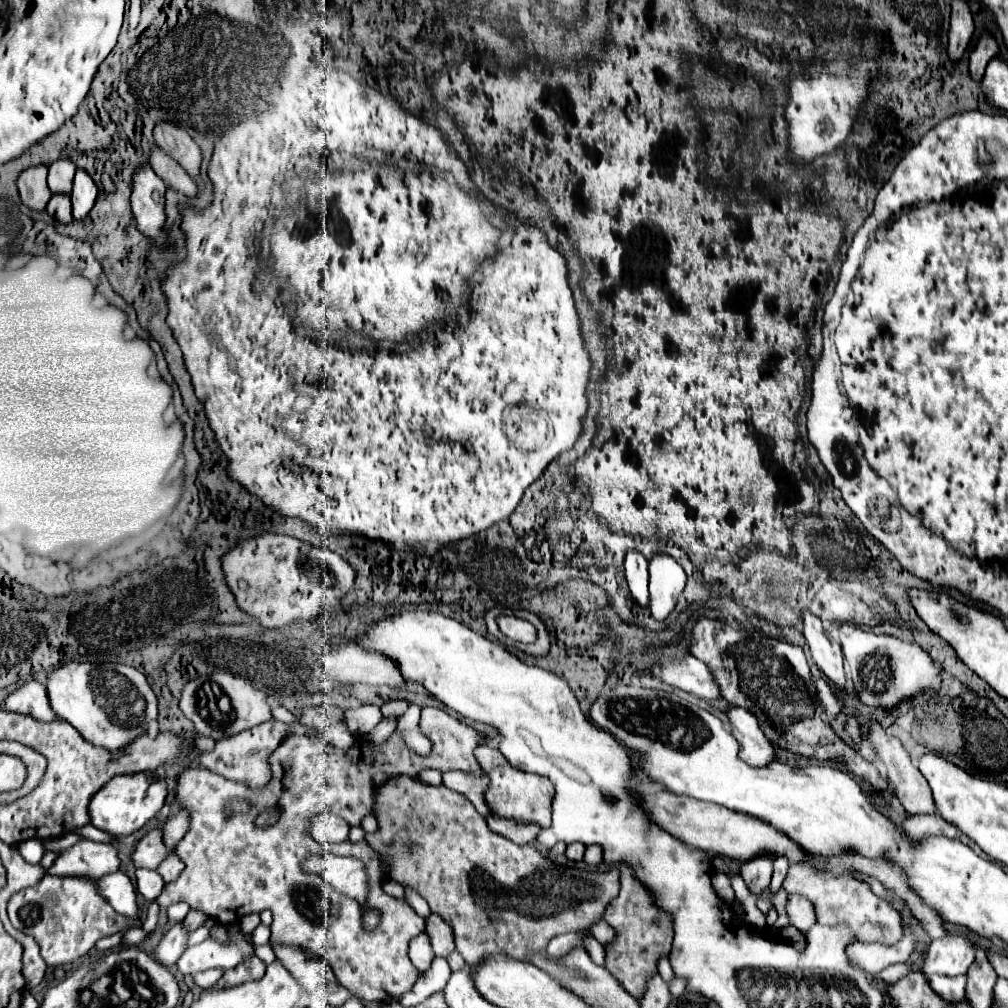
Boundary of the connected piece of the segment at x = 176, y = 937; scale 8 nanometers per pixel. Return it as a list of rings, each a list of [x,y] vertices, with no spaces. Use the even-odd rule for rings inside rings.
[[[176,923],[172,925],[172,929],[168,929],[162,937],[162,941],[150,951],[150,955],[164,967],[174,967],[178,957],[184,953],[186,949],[186,939],[188,939],[188,931]]]

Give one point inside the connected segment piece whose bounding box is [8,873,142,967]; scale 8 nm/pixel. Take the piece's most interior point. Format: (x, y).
(66, 916)

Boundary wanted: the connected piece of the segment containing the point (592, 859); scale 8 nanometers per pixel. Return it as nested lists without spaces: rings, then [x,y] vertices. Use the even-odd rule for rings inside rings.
[[[590,845],[586,849],[586,855],[584,855],[584,861],[588,865],[598,865],[602,861],[602,847],[600,845]]]

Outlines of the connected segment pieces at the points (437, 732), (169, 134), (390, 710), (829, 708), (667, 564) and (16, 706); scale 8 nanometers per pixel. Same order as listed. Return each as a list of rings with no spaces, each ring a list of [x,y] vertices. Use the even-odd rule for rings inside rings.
[[[424,707],[420,731],[432,741],[428,755],[418,755],[408,749],[398,731],[376,747],[368,737],[364,737],[364,741],[360,737],[360,743],[356,741],[346,751],[328,745],[322,737],[290,735],[268,757],[272,777],[262,789],[250,789],[240,781],[224,779],[208,769],[184,769],[176,779],[174,791],[168,793],[166,803],[190,815],[190,827],[174,849],[186,863],[186,869],[176,881],[165,883],[157,899],[160,913],[156,931],[164,931],[166,927],[167,907],[180,901],[206,913],[206,917],[218,919],[222,925],[236,923],[246,913],[270,909],[274,915],[270,939],[304,947],[326,959],[338,983],[360,999],[390,1001],[406,993],[420,977],[408,959],[408,941],[424,931],[426,921],[406,901],[382,891],[386,862],[366,841],[320,843],[308,833],[308,827],[310,819],[320,813],[344,817],[348,825],[360,827],[366,815],[376,817],[376,791],[396,775],[418,779],[426,769],[440,769],[442,773],[462,769],[476,775],[482,771],[474,759],[474,749],[484,741],[484,735],[476,729],[450,717],[442,709]],[[238,797],[250,805],[248,813],[228,811],[228,805]],[[264,809],[276,811],[278,819],[272,825],[258,827],[256,819]],[[326,853],[356,857],[366,865],[366,903],[381,912],[381,923],[374,931],[362,931],[359,903],[348,899],[348,895],[336,895],[319,876],[302,870],[301,864],[308,855]]]
[[[158,121],[154,127],[154,141],[172,159],[176,159],[192,179],[198,177],[202,153],[200,153],[200,147],[194,143],[194,139],[184,129],[180,129],[172,121]]]
[[[390,701],[390,703],[382,705],[380,709],[382,709],[382,715],[384,715],[384,717],[388,717],[388,715],[394,715],[394,717],[400,717],[400,715],[404,715],[406,707],[408,707],[408,703],[406,703],[406,701]],[[396,703],[404,703],[404,707],[398,707]]]
[[[820,679],[820,681],[816,683],[816,691],[818,691],[820,703],[822,703],[822,705],[824,705],[824,709],[826,709],[828,719],[830,719],[830,721],[834,721],[834,719],[836,719],[836,717],[846,709],[844,701],[834,693],[834,689],[832,689],[824,679]]]
[[[666,553],[652,555],[648,571],[650,571],[650,611],[658,621],[664,621],[676,607],[676,601],[686,583],[686,573],[676,563],[676,559],[672,559]]]
[[[30,681],[24,683],[22,687],[14,689],[6,701],[4,701],[4,709],[14,711],[14,713],[24,713],[24,715],[32,715],[38,721],[54,721],[58,719],[46,699],[46,687],[40,681]]]

